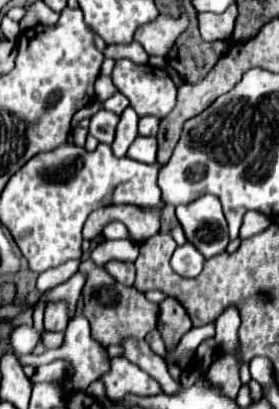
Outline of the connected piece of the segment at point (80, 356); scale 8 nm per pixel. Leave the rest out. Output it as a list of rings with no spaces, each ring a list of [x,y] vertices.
[[[79,300],[77,316],[75,316],[75,318],[69,322],[69,326],[67,326],[65,342],[63,342],[63,346],[61,346],[61,348],[57,348],[57,350],[47,350],[47,352],[45,352],[45,354],[41,354],[41,356],[29,356],[29,354],[27,354],[27,356],[20,358],[20,363],[22,366],[39,366],[39,364],[53,362],[53,360],[57,360],[57,358],[63,358],[63,360],[67,360],[67,362],[71,362],[71,364],[73,364],[74,376],[71,378],[72,390],[85,392],[88,386],[93,381],[96,381],[97,376],[101,376],[103,372],[107,372],[107,370],[109,370],[109,356],[107,356],[105,348],[103,348],[99,342],[95,342],[95,340],[91,338],[89,322],[87,322],[87,320],[85,320],[85,316],[81,314],[81,310],[83,310],[83,300]]]

